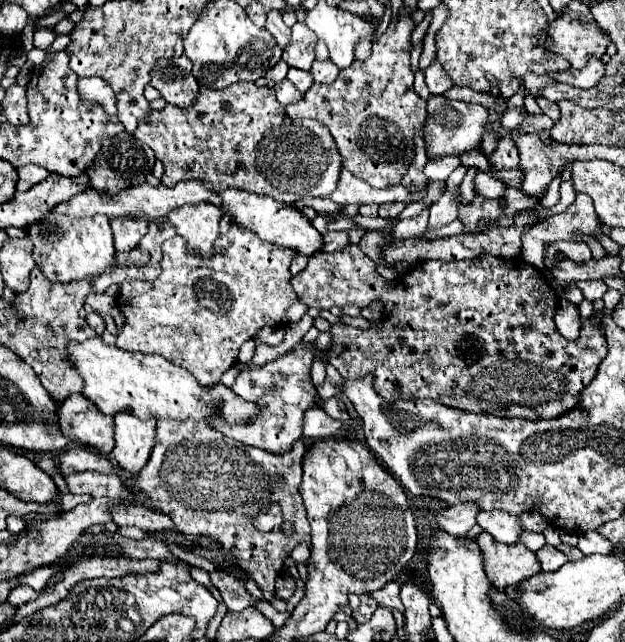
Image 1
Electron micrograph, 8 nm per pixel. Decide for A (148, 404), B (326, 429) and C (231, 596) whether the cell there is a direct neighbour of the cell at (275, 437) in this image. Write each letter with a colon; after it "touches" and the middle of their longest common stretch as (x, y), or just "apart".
A: touches (242, 399)
B: touches (303, 421)
C: apart

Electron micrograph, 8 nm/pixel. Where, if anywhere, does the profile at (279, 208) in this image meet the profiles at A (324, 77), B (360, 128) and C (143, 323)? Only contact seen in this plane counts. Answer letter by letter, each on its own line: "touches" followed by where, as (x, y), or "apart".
A: apart
B: apart
C: touches (264, 240)

